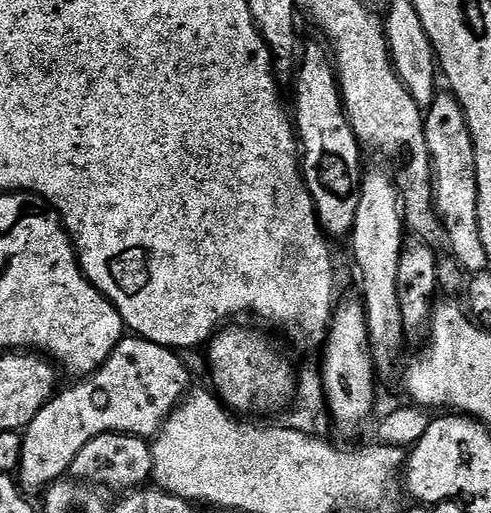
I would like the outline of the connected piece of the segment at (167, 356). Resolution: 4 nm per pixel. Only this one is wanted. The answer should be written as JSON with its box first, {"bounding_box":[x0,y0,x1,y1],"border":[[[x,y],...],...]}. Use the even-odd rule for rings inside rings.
{"bounding_box":[17,335,189,493],"border":[[[128,335],[93,376],[80,379],[72,388],[52,396],[50,402],[29,422],[23,432],[21,466],[17,473],[22,491],[42,493],[64,479],[73,458],[93,438],[106,432],[154,438],[171,413],[188,395],[189,369],[178,351]]]}

